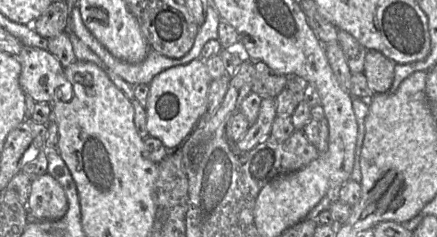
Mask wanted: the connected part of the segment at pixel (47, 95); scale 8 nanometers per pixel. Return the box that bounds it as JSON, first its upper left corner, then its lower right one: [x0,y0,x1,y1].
[18,47,70,106]

